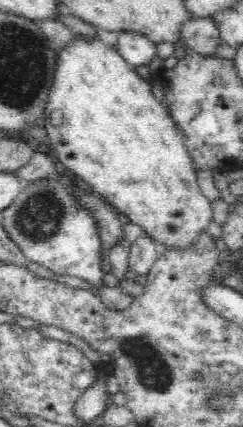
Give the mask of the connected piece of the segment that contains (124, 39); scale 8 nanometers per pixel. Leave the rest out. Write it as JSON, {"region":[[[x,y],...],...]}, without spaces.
{"region":[[[120,32],[114,47],[132,68],[150,64],[156,55],[156,45],[136,32]]]}

